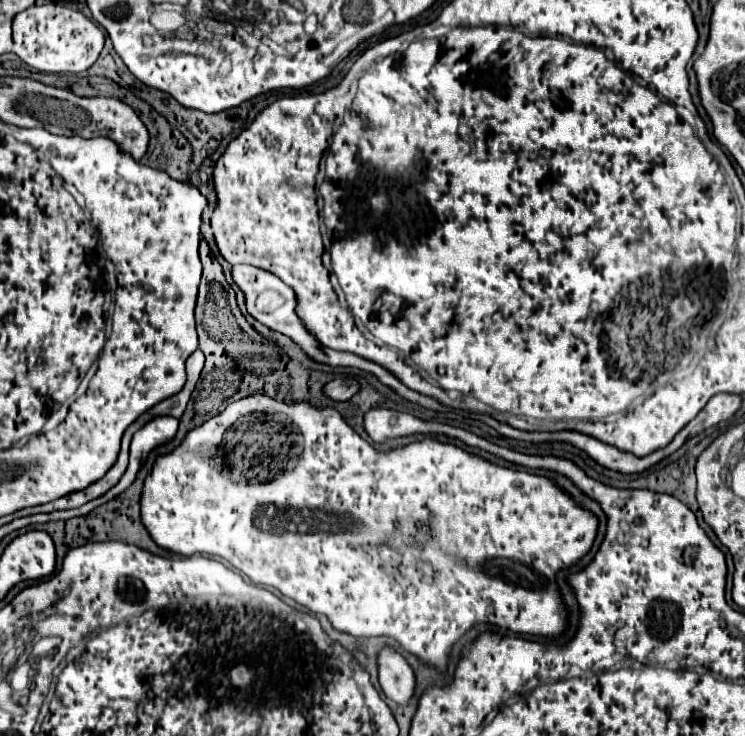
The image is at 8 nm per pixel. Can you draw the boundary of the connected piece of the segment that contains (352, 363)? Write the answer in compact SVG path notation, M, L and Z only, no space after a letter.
M235 265L235 267L231 267L231 277L233 277L233 283L235 283L235 285L243 291L243 295L245 295L247 313L249 313L253 319L257 319L259 323L263 323L265 327L287 335L287 337L289 337L293 343L297 343L297 345L301 347L301 351L303 351L307 357L311 357L313 361L323 363L323 365L329 365L329 367L357 367L357 369L361 369L361 371L365 371L365 373L375 375L383 385L391 387L397 395L401 395L403 399L407 399L407 401L411 401L411 403L417 403L417 405L421 405L421 407L425 407L425 409L431 409L431 411L441 413L453 410L450 407L439 405L439 403L437 403L435 399L431 399L431 397L425 397L425 395L419 395L419 393L407 389L407 387L405 387L401 381L397 381L389 371L385 371L383 367L379 367L379 365L375 365L375 363L371 363L371 361L367 361L367 359L361 359L361 357L357 357L357 355L353 355L353 353L341 353L341 351L331 351L331 349L327 349L327 347L321 347L321 345L317 343L317 339L315 339L311 333L307 333L307 329L303 327L301 319L295 315L295 293L293 293L293 289L291 289L289 285L285 285L281 279L277 279L275 275L271 275L271 273L263 271L263 269L255 269L255 267L251 267L251 265Z

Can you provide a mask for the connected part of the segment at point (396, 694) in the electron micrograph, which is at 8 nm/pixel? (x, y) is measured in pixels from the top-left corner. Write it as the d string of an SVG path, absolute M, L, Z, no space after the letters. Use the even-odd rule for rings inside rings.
M385 645L377 653L377 667L383 693L395 703L405 705L413 697L415 689L415 675L409 663L393 647Z

